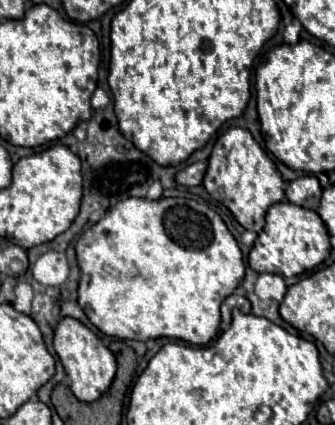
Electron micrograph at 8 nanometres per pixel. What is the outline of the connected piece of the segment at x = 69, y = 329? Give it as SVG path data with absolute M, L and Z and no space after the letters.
M63 317L57 323L53 347L55 347L59 359L65 367L65 373L69 377L69 383L71 383L69 387L79 401L85 401L85 403L97 401L109 389L109 385L115 377L117 363L115 363L113 353L99 341L99 337L89 327L85 327L83 323L79 323L73 317Z

